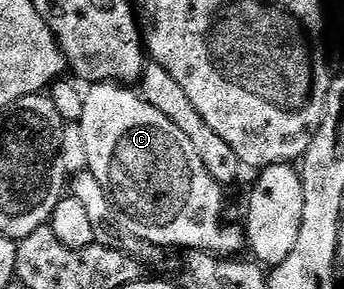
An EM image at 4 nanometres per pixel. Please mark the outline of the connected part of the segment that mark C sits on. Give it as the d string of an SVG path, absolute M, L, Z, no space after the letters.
M105 82L92 84L89 89L83 93L82 118L78 122L82 143L86 145L87 171L98 178L104 195L119 212L125 233L146 238L146 242L154 242L165 250L180 248L210 252L225 258L243 253L246 248L244 229L239 223L223 224L220 221L225 189L217 184L210 170L202 166L202 158L198 158L198 150L194 150L190 138L186 138L186 134L182 134L166 114L158 114L158 110L154 110L154 106L131 87Z

